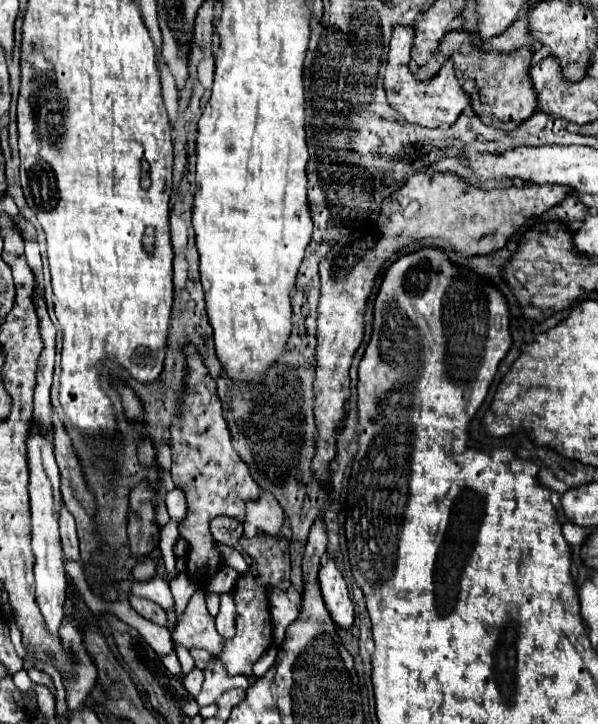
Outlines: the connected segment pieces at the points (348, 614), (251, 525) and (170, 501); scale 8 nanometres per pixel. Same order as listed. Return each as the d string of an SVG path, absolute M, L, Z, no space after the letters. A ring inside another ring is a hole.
M327 561L319 571L319 587L325 607L339 629L349 629L355 621L353 603L347 593L347 583L333 561Z
M265 491L257 499L247 503L243 535L250 539L252 532L269 531L271 535L279 533L283 525L283 509L273 497L273 493Z
M175 487L171 491L167 491L167 497L165 497L165 505L167 505L167 511L169 511L169 517L175 519L177 523L185 517L185 511L187 511L187 505L185 505L185 495L181 491L181 487Z

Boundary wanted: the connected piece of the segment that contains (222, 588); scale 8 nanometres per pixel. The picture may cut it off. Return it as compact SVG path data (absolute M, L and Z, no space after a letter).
M221 567L219 573L208 581L206 589L218 594L232 592L240 576L241 574L231 567Z

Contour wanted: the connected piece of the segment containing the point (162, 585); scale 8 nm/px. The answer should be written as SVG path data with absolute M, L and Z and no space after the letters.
M156 576L146 582L134 581L130 593L134 596L149 599L161 605L163 609L169 609L171 605L174 605L169 582L163 577Z

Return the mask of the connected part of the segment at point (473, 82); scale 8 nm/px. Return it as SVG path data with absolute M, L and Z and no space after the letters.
M457 29L441 39L437 51L449 55L455 77L459 79L463 91L469 95L473 111L485 125L503 131L513 131L519 127L521 121L529 119L535 113L537 95L533 95L533 85L529 83L531 51L527 47L515 53L483 53L471 45L469 35L463 29Z

